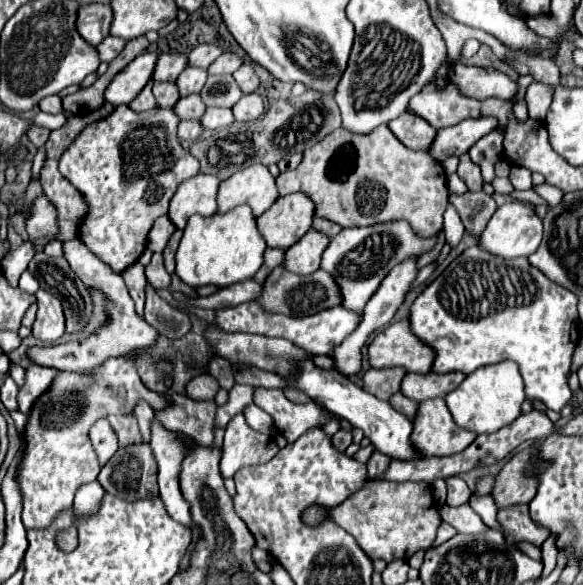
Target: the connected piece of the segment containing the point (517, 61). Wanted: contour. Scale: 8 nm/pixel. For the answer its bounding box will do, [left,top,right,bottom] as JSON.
[507,51,559,101]

